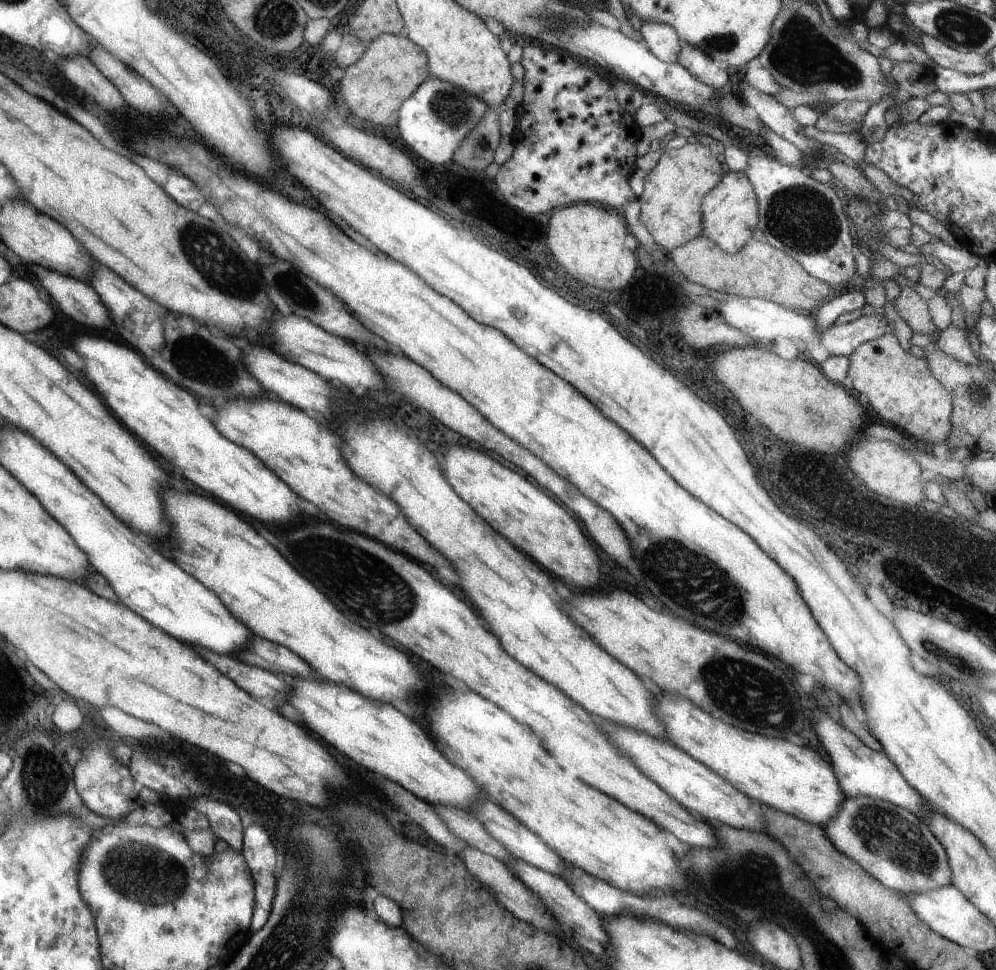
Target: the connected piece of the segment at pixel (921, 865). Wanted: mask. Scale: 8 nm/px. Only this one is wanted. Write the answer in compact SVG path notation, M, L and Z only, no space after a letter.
M845 793L844 796L845 799L840 803L837 813L828 822L825 822L823 829L829 841L845 857L857 862L864 870L868 871L868 874L878 879L885 887L899 891L900 893L923 893L951 884L951 870L944 847L938 842L937 838L934 838L933 832L930 832L930 829L915 814L912 814L908 809L892 804L890 801L877 799L873 796L846 797Z

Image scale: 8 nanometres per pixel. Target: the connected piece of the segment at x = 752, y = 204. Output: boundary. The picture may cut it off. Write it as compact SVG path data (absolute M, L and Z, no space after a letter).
M726 170L720 184L704 197L702 235L711 238L725 253L734 254L752 240L759 221L759 204L746 171Z

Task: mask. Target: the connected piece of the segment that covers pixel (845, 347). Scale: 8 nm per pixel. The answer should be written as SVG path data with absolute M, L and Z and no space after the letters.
M862 315L854 321L843 325L832 325L828 330L821 332L819 344L830 353L830 356L848 356L857 346L878 338L890 330L891 327L886 317L882 315Z

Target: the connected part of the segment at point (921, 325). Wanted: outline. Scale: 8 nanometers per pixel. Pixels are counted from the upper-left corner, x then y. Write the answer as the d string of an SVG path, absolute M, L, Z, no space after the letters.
M902 287L900 298L896 300L898 314L907 322L914 333L940 334L930 317L928 301L920 297L912 287Z

